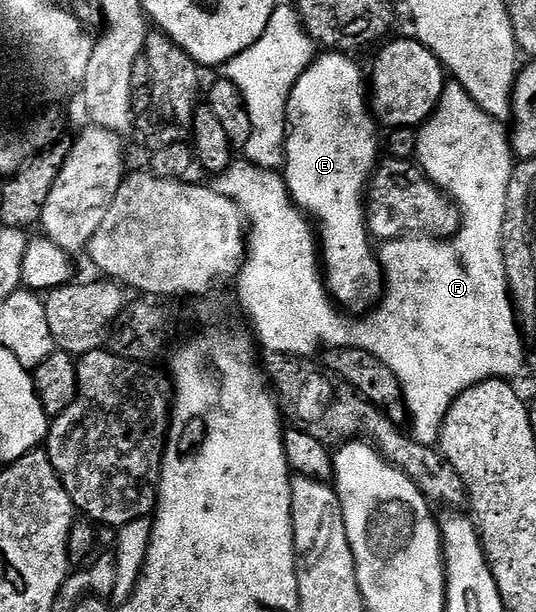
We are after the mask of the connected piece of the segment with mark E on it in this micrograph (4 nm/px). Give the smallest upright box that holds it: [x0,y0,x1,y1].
[282,52,384,310]

